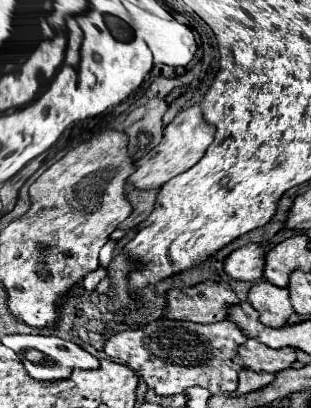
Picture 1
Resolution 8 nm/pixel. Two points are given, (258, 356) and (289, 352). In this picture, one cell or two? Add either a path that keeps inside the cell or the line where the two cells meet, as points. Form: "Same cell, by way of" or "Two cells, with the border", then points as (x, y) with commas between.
Same cell, by way of (273, 356)

